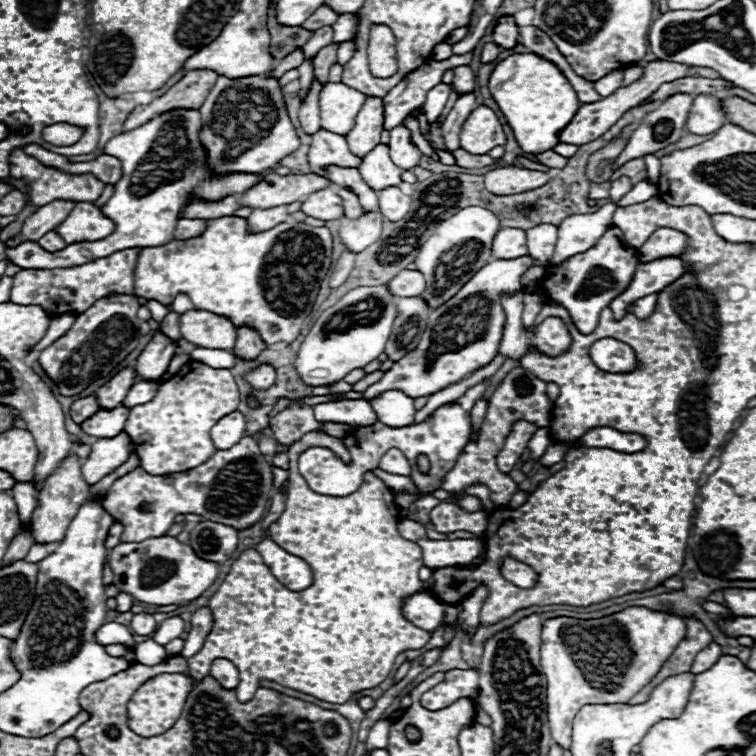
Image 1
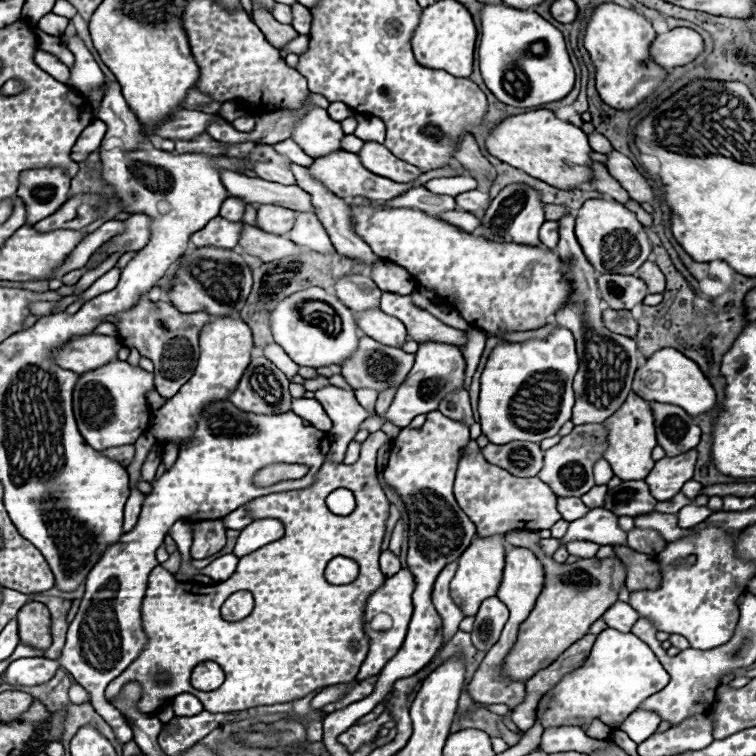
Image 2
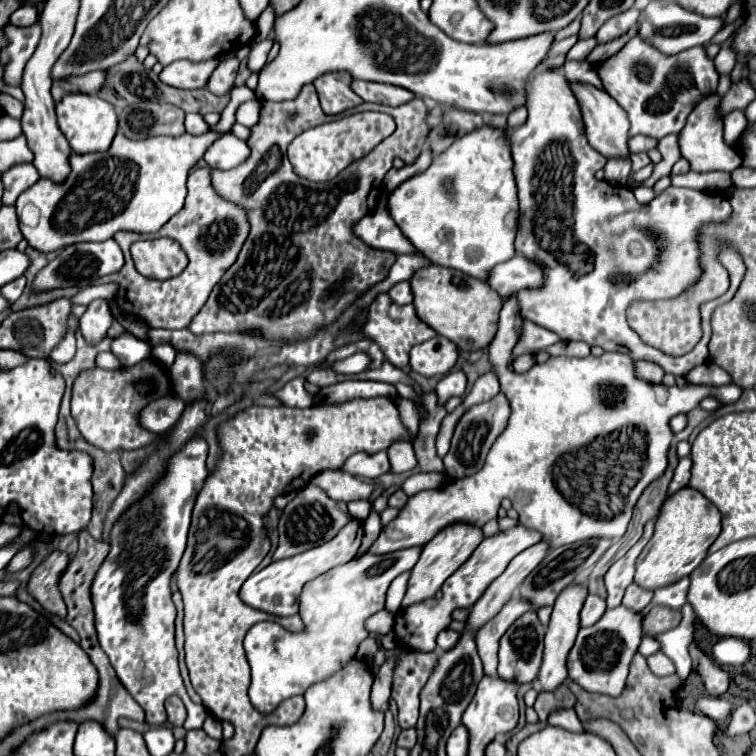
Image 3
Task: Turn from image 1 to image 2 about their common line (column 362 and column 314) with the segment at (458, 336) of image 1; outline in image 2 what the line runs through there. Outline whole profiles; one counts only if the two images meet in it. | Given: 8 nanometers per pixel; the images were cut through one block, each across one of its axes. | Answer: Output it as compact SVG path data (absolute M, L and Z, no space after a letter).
M324 386L320 390L314 392L314 398L324 406L324 410L328 412L328 416L332 418L334 426L330 430L332 436L332 446L328 456L332 458L332 462L342 462L344 454L346 454L346 446L350 444L350 440L354 438L358 426L370 416L366 408L362 408L352 390L344 390L338 386Z

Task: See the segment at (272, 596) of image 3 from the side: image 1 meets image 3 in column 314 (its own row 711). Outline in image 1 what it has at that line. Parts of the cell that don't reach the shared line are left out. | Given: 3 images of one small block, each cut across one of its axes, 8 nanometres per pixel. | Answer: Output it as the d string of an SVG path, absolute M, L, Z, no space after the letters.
M630 606L604 618L568 618L556 616L542 624L540 664L546 674L548 724L552 740L564 750L570 748L572 720L584 704L628 702L642 690L686 634L682 616Z

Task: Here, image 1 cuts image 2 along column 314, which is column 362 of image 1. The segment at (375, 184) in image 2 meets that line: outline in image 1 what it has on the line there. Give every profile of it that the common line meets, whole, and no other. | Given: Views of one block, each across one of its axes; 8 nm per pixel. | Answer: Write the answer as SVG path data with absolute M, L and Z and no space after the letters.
M378 144L374 150L370 150L362 158L358 172L362 172L362 180L366 180L366 184L370 184L370 188L374 190L398 186L402 182L400 180L402 170L390 160L386 144Z

